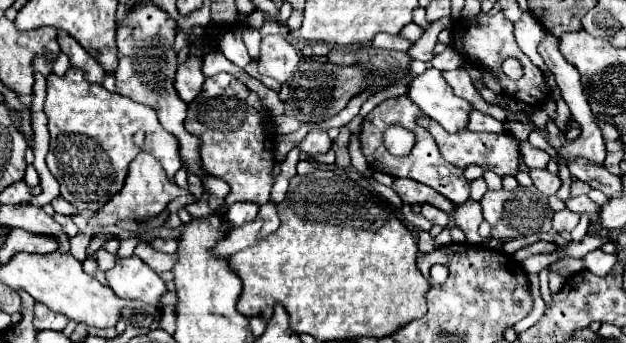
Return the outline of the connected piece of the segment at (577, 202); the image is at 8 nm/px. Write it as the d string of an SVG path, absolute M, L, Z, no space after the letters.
M579 195L579 197L569 197L565 201L565 207L569 211L575 211L575 213L587 213L591 219L595 219L595 213L599 211L599 205L595 205L587 195Z

